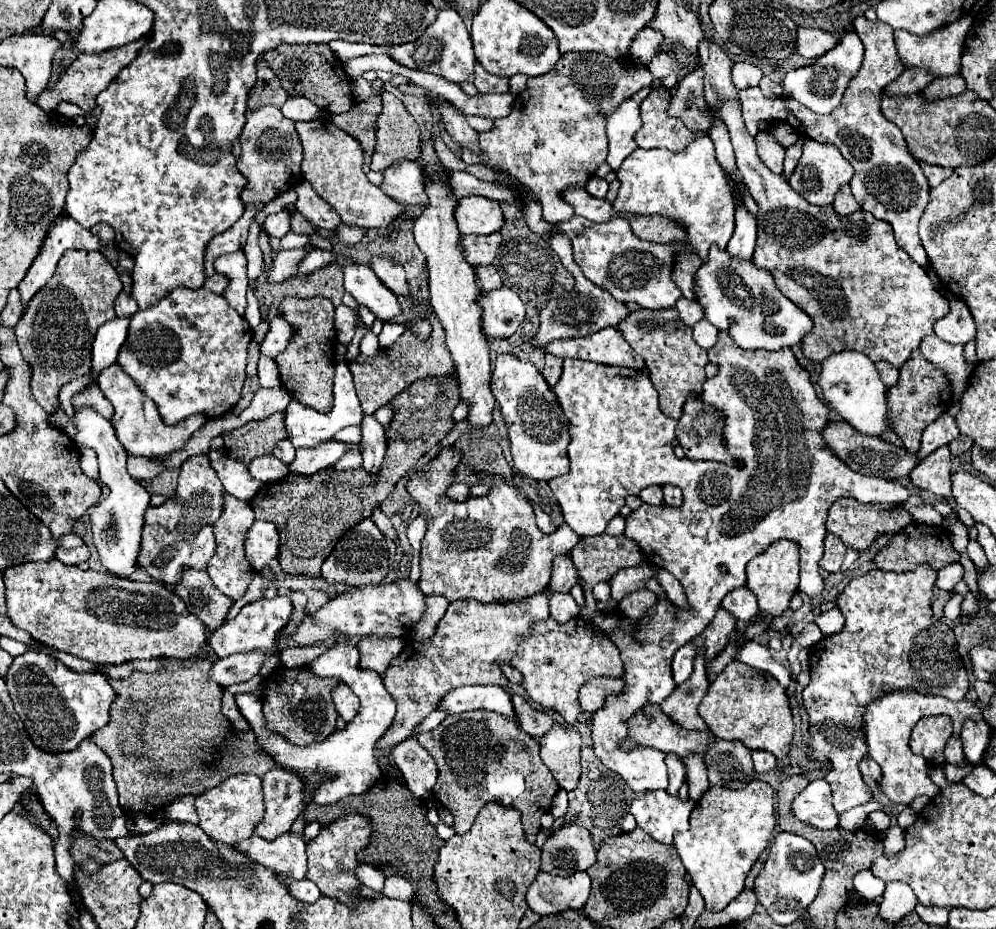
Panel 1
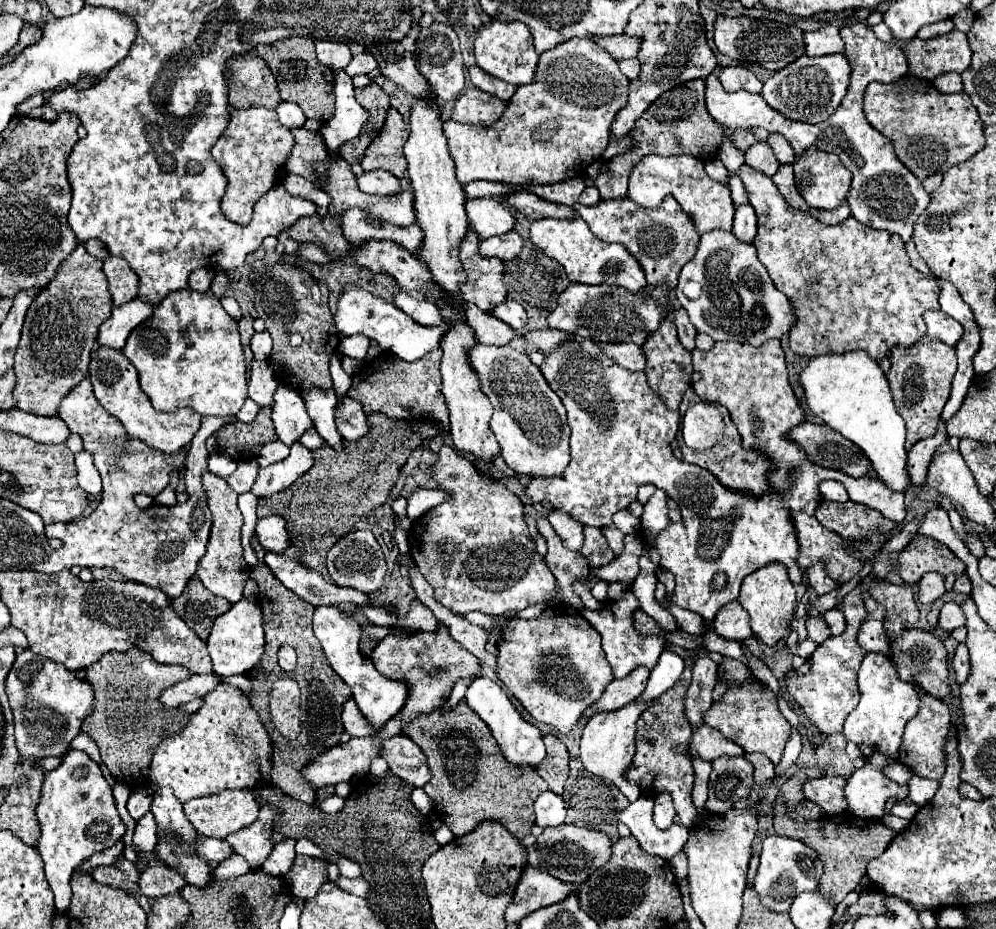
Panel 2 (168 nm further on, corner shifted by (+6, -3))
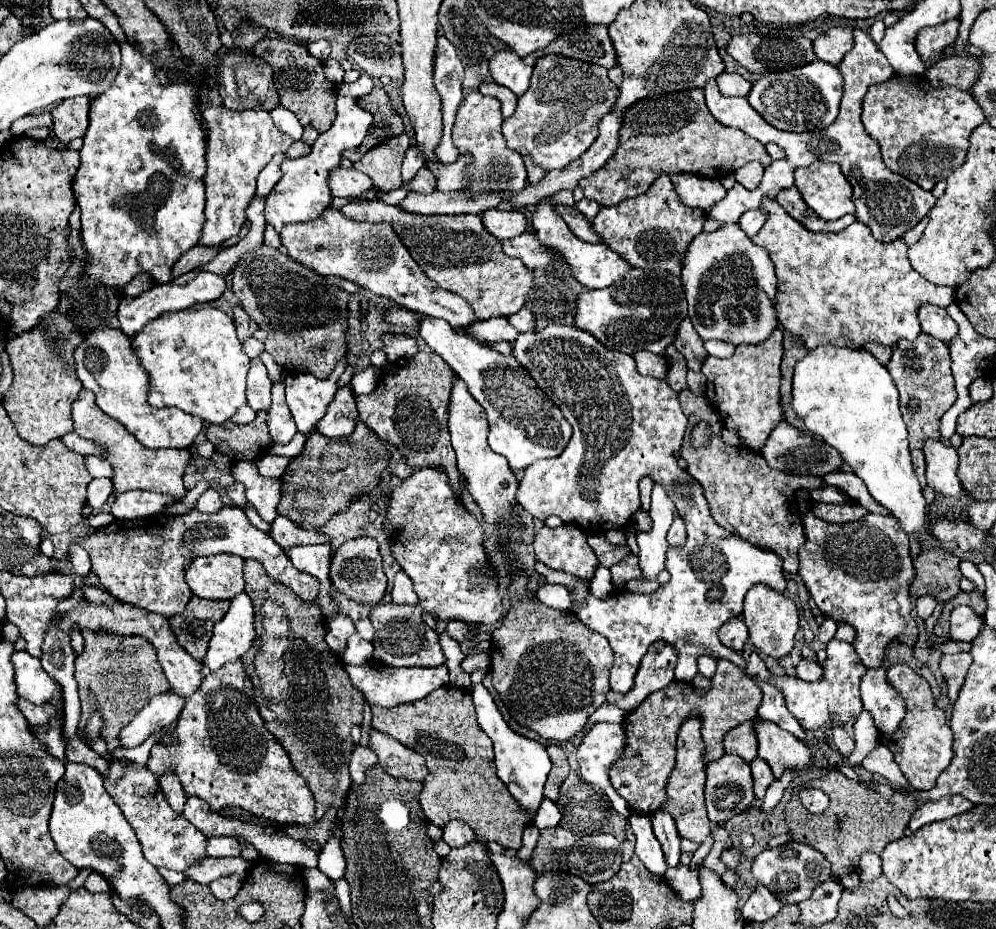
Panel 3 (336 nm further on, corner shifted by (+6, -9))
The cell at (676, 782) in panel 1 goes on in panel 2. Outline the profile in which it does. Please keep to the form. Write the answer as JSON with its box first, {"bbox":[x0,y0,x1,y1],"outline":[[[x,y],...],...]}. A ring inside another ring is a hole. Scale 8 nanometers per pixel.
{"bbox":[654,792,676,828],"outline":[[[662,792],[662,794],[656,794],[656,804],[654,804],[654,824],[658,828],[668,828],[672,822],[674,822],[674,816],[676,816],[676,810],[674,810],[674,804],[672,804],[672,798]]]}

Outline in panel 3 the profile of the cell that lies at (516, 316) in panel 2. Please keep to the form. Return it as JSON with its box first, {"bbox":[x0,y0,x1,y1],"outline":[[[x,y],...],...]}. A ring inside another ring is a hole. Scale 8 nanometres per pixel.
{"bbox":[508,308,536,332],"outline":[[[522,308],[520,312],[508,316],[508,322],[518,330],[518,332],[532,332],[536,326],[536,320],[528,308]]]}

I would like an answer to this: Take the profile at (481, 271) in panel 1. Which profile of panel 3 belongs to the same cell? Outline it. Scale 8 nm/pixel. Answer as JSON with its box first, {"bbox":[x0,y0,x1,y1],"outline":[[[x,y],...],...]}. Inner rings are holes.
{"bbox":[342,202,534,320],"outline":[[[350,202],[342,208],[342,214],[354,220],[390,222],[422,272],[440,288],[464,298],[478,320],[518,312],[534,288],[532,270],[526,268],[522,260],[510,258],[502,252],[500,240],[494,240],[494,236],[486,232],[478,214],[414,216],[400,206],[388,206],[384,202]]]}

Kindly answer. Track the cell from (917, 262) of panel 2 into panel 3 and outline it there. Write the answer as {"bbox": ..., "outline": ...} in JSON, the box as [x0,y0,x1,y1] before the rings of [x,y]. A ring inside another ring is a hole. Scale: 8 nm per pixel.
{"bbox":[902,216,928,246],"outline":[[[924,216],[914,228],[910,228],[902,238],[904,238],[904,242],[908,244],[908,246],[912,246],[914,242],[918,242],[920,240],[920,236],[922,236],[922,232],[924,232],[924,228],[926,228],[926,224],[928,224],[928,216]]]}

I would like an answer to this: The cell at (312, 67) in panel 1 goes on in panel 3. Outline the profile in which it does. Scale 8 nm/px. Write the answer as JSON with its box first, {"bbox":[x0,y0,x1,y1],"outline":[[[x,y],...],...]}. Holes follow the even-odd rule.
{"bbox":[254,40,336,132],"outline":[[[260,40],[254,54],[262,56],[274,70],[274,86],[280,96],[280,104],[292,110],[302,126],[314,126],[318,132],[326,132],[336,116],[336,84],[326,80],[322,60],[312,56],[306,46],[286,40]]]}

